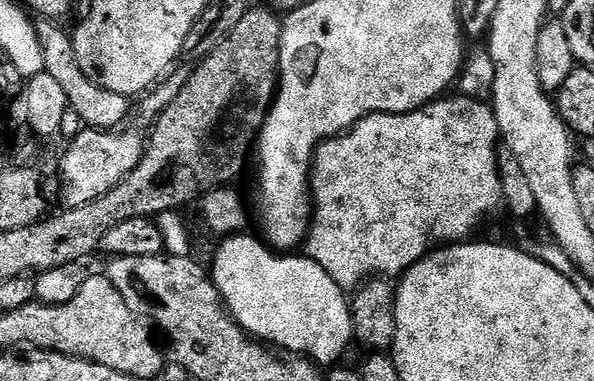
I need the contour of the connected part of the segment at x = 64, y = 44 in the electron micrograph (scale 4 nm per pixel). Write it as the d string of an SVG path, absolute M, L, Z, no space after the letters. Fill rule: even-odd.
M37 19L35 21L38 42L42 46L44 58L44 71L55 78L58 86L62 86L68 99L69 109L78 112L84 128L102 128L105 130L116 130L125 123L128 116L129 97L122 92L111 92L102 86L98 86L78 66L78 58L74 54L74 42L71 35L63 32L59 23ZM124 120L124 121L123 121Z

